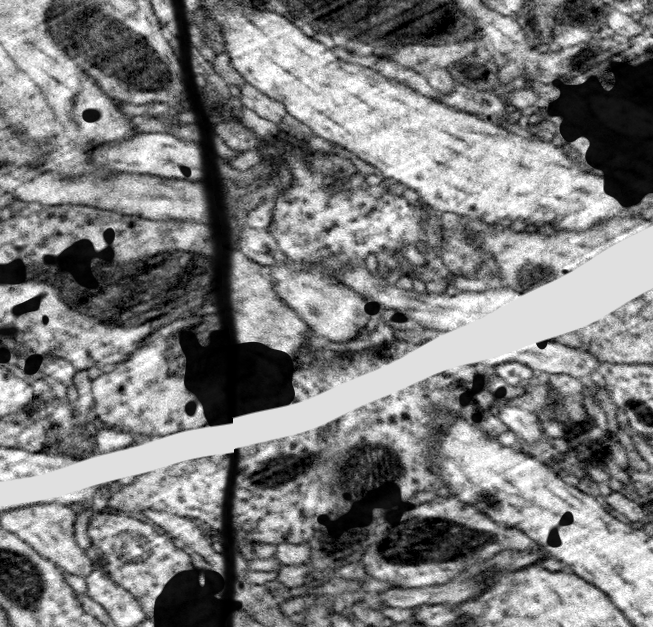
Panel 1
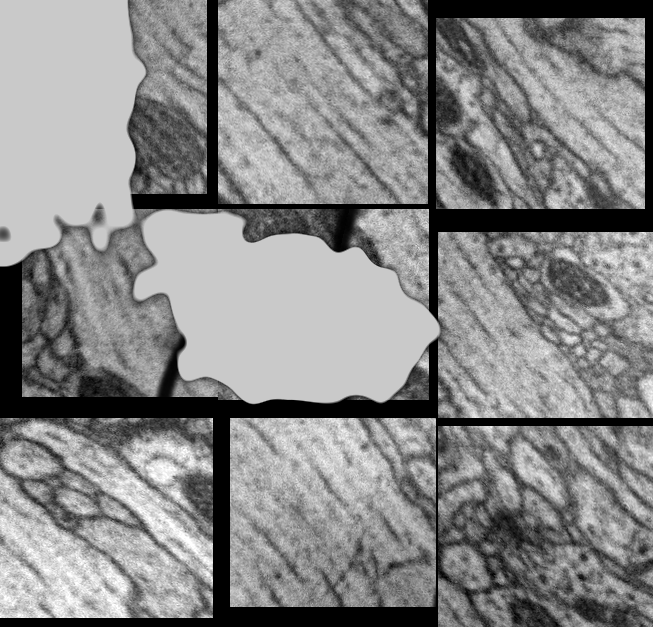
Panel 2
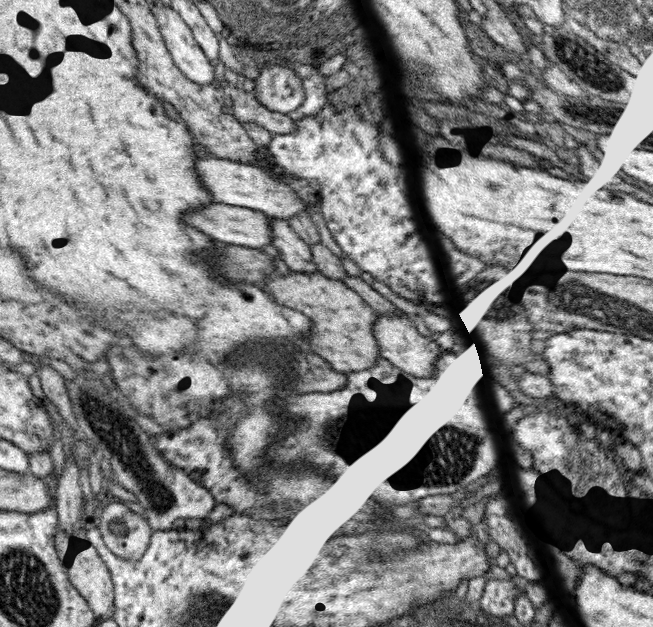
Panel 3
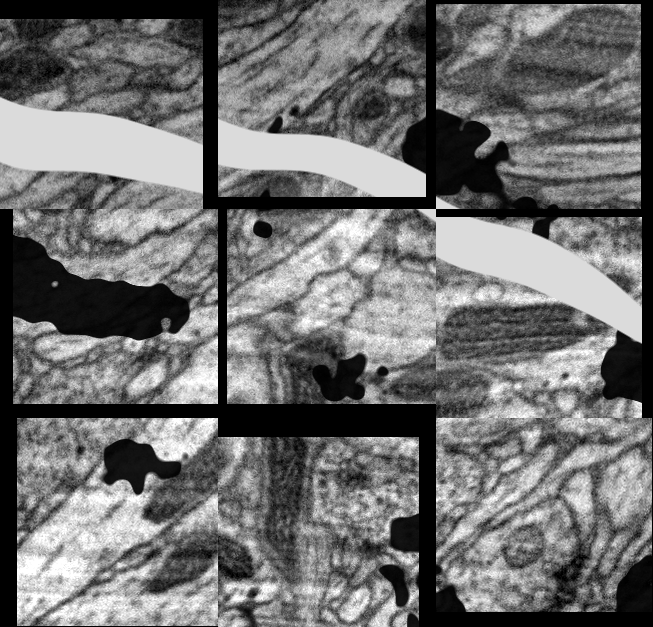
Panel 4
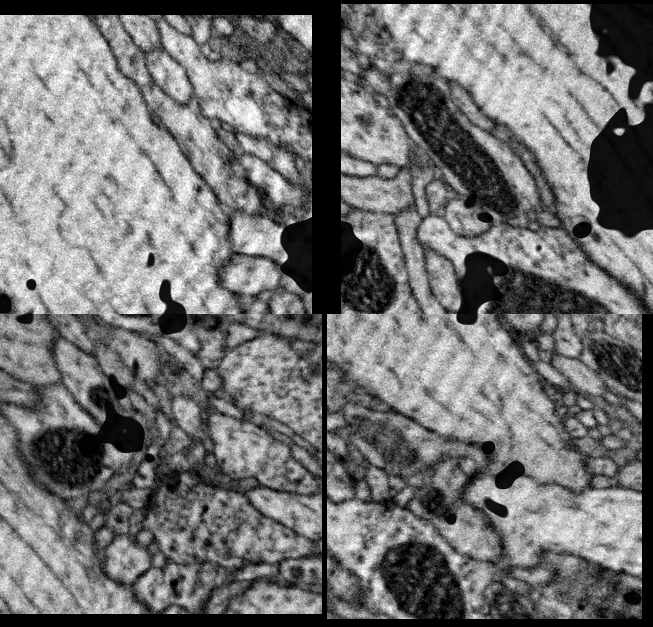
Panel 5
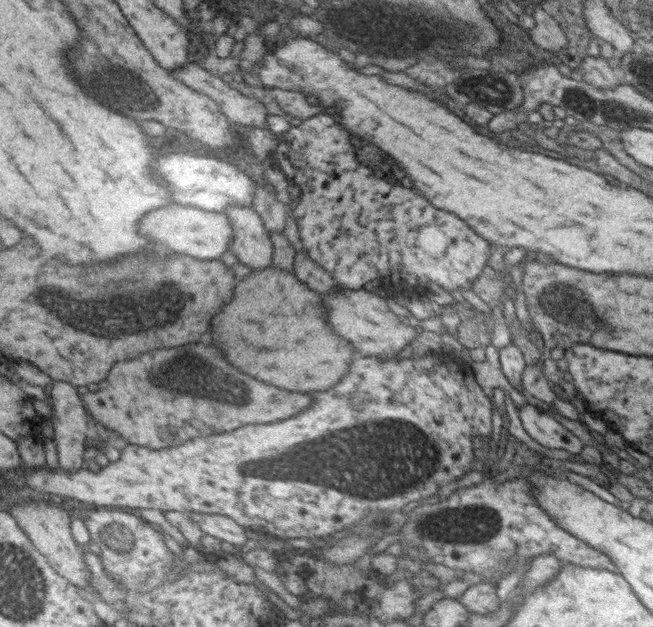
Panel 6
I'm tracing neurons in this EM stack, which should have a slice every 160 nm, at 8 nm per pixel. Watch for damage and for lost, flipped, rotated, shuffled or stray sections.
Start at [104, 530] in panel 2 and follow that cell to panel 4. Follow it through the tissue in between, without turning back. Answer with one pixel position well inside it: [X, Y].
[409, 314]

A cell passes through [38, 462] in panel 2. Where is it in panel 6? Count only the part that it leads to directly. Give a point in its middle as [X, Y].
[207, 236]

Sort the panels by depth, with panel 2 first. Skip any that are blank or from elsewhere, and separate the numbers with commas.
2, 5, 3, 6, 1, 4

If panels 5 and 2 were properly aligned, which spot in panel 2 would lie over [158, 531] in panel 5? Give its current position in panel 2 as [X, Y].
[483, 557]

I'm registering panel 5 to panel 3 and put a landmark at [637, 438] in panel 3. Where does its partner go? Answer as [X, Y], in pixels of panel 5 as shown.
[305, 428]

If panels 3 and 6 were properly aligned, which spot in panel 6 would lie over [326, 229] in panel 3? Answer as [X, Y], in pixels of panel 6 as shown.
[301, 231]

